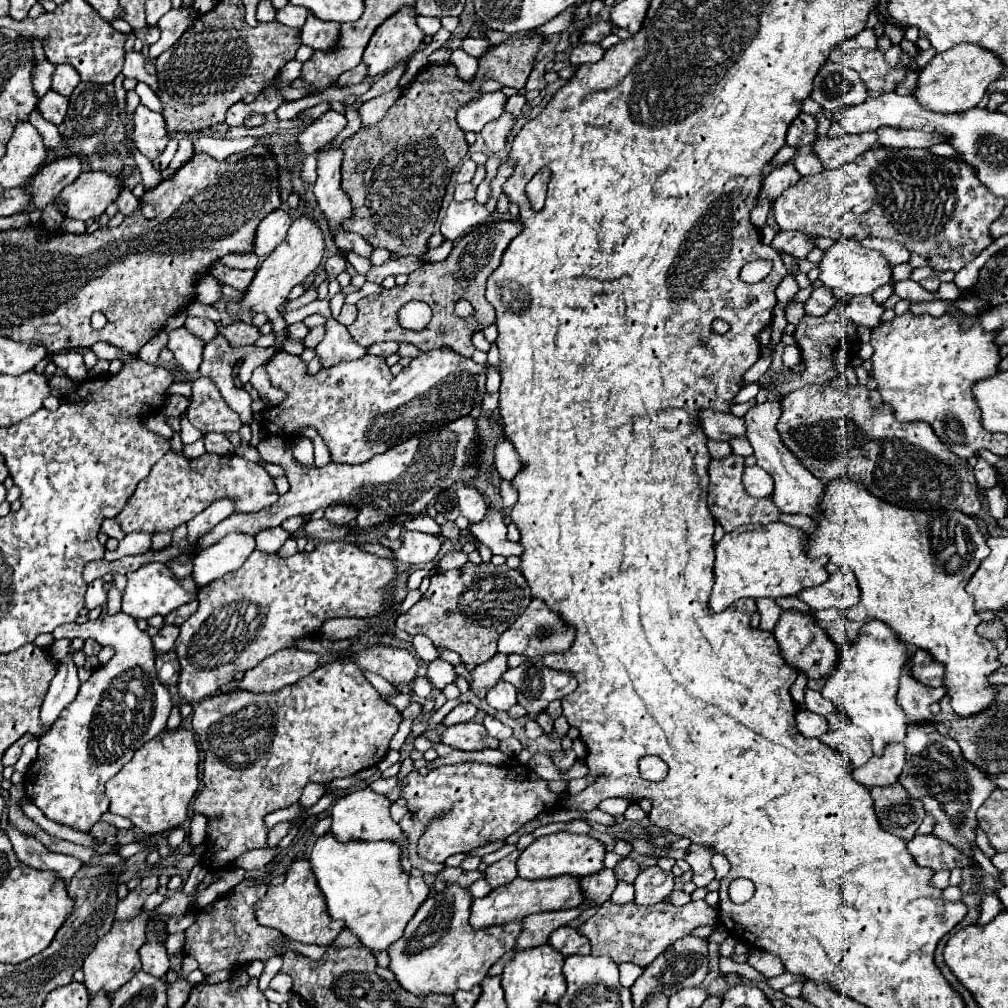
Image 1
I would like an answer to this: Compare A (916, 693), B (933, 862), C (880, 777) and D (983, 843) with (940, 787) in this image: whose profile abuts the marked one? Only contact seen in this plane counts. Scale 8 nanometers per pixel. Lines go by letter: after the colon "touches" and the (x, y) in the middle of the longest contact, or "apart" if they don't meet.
A: touches (920, 723)
B: touches (952, 845)
C: touches (905, 760)
D: touches (975, 832)

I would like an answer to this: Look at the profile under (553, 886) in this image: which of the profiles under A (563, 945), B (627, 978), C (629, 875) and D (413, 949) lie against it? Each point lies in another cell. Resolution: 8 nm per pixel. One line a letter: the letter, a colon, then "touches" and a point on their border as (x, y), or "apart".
A: apart
B: apart
C: apart
D: touches (489, 925)

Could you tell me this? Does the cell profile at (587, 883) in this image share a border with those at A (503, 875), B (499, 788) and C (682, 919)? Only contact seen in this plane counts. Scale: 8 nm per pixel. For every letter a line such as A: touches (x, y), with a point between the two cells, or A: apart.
A: apart
B: apart
C: touches (602, 902)

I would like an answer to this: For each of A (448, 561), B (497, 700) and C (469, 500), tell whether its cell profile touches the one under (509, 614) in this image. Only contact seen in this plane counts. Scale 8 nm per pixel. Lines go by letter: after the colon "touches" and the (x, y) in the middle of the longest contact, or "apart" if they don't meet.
A: touches (454, 568)
B: apart
C: apart

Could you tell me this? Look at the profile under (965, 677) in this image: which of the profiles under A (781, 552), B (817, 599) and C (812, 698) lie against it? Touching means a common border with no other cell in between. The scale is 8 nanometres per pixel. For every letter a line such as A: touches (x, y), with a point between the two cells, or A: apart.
A: touches (815, 557)
B: touches (856, 583)
C: apart

